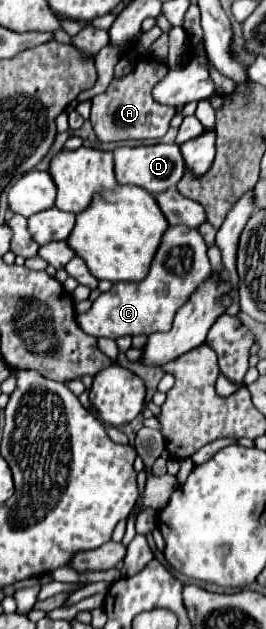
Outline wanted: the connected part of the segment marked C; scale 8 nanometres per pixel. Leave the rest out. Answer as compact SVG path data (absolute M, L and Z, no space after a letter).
M183 224L169 226L155 252L147 278L141 282L115 282L109 292L101 294L93 302L93 308L89 312L77 316L77 322L87 334L113 340L117 340L119 336L169 332L175 312L187 302L187 296L191 296L191 292L195 292L195 288L207 278L207 272L211 272L211 264L203 236L195 228L187 228Z

